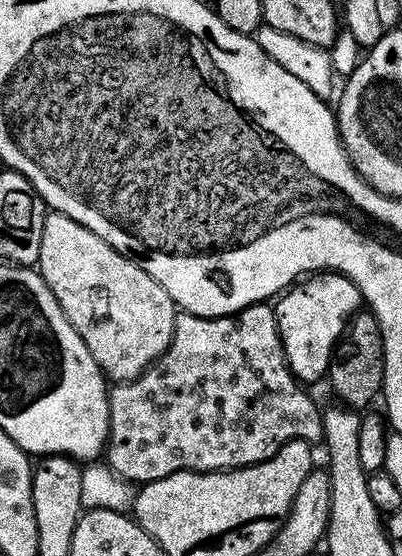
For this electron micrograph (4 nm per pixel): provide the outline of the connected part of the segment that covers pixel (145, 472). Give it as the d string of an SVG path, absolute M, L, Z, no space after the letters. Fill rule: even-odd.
M269 302L254 303L229 317L217 319L205 319L202 315L189 313L175 314L172 341L166 352L129 383L120 383L109 388L110 432L106 438L105 466L127 483L141 485L156 481L160 477L168 477L177 471L229 471L232 467L251 467L260 461L268 461L281 447L288 445L288 441L305 439L311 445L317 444L322 437L322 411L306 391L309 390L299 383L286 364L286 354L278 336L278 322Z

